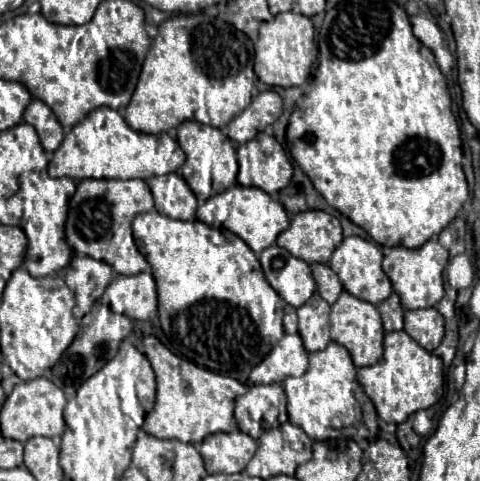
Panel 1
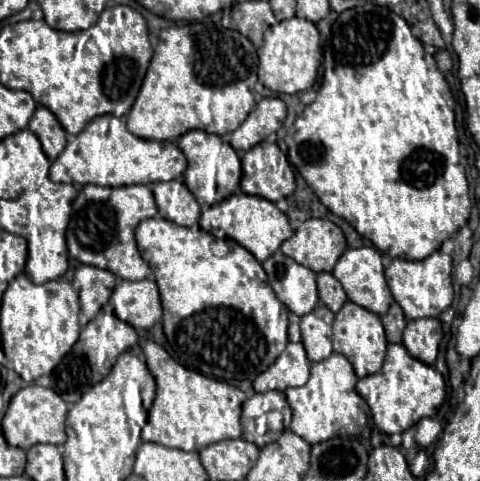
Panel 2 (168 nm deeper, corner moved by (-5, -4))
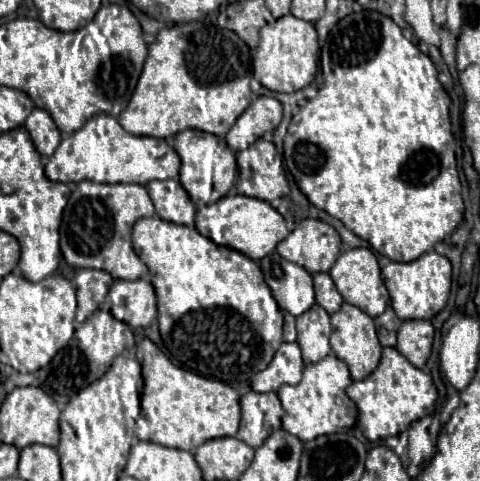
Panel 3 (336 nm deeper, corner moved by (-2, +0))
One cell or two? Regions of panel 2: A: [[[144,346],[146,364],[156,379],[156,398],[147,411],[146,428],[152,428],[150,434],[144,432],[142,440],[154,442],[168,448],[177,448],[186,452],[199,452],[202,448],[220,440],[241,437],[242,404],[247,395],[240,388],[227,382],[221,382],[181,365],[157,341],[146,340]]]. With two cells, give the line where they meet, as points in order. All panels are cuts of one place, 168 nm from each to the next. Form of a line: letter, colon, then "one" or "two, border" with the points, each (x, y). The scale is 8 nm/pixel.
A: one

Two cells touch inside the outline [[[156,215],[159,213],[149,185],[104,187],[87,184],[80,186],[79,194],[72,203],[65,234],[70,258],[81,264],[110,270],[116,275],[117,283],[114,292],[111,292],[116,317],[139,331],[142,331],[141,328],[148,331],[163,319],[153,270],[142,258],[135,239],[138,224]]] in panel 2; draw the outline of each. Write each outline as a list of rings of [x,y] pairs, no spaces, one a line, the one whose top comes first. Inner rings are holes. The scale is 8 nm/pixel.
[[[94,184],[80,186],[79,194],[72,203],[71,218],[66,230],[66,245],[69,257],[81,264],[110,270],[117,279],[140,281],[153,278],[153,270],[138,251],[135,231],[142,220],[159,215],[154,195],[149,185],[135,184],[120,187],[104,187]]]
[[[154,278],[140,281],[117,279],[112,295],[116,317],[123,323],[142,331],[162,322],[163,309]]]

